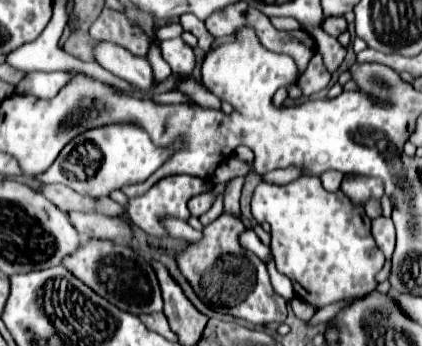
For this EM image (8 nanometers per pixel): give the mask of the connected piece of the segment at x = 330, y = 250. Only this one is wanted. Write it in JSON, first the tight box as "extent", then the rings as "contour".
{"extent":[251,175,385,307],"contour":[[[301,175],[287,185],[263,181],[253,193],[251,211],[257,221],[271,225],[271,253],[277,271],[291,279],[297,297],[315,307],[325,307],[347,297],[363,297],[377,287],[375,275],[383,269],[385,257],[371,237],[371,219],[365,215],[363,205],[353,203],[341,189],[333,193],[325,191],[321,179],[315,175]]]}

